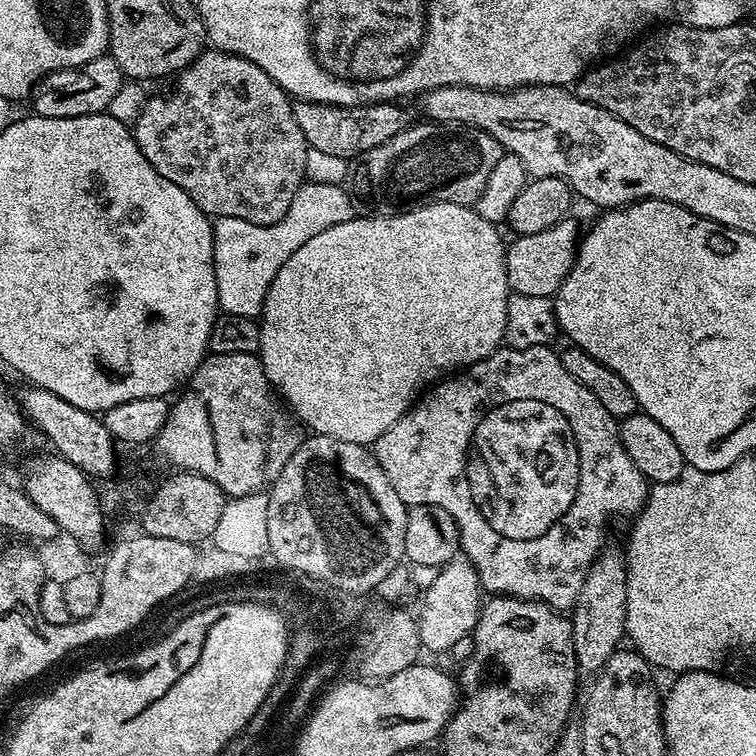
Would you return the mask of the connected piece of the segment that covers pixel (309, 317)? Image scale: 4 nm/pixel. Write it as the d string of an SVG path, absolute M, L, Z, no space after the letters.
M425 204L409 207L408 212L397 216L362 216L330 227L317 234L310 241L294 250L276 272L274 282L268 287L258 323L260 325L260 365L266 378L282 397L293 416L305 429L318 436L338 438L342 442L354 442L365 446L375 445L379 438L402 414L420 399L422 393L437 382L465 369L468 365L486 358L504 344L506 330L506 306L510 289L506 278L504 253L506 240L500 237L501 229L486 222L475 210L466 204Z

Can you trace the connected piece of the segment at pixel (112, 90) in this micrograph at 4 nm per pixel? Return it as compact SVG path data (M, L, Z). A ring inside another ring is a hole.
M105 54L86 62L77 68L67 68L61 72L51 72L35 89L35 115L46 118L78 118L99 112L107 113L110 98L118 94L126 82L124 71L114 62L111 54Z

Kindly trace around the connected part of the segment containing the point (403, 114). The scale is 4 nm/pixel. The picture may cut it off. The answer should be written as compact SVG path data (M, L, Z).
M400 102L386 104L367 104L366 106L334 106L333 104L295 105L296 121L302 129L309 148L322 150L322 154L334 154L334 158L351 161L352 156L367 157L370 150L390 142L394 134L406 130L414 117L404 109Z

